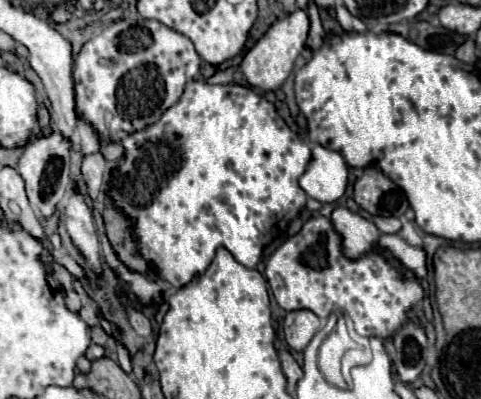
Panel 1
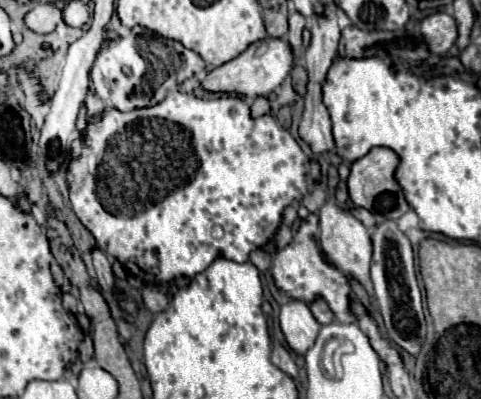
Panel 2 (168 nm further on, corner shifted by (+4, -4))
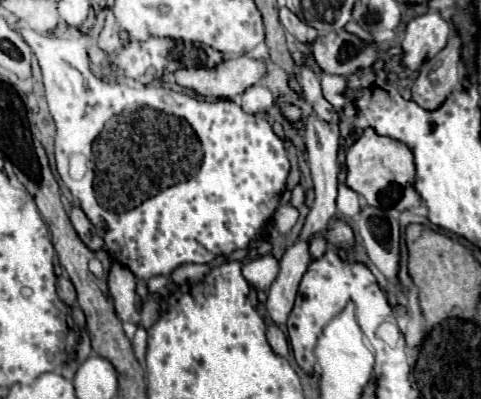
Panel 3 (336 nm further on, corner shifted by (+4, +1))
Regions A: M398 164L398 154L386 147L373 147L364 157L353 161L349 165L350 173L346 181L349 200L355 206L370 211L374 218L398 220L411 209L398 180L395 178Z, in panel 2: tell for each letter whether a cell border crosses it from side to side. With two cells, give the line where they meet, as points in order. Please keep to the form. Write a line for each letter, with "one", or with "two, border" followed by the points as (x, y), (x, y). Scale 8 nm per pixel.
A: one

